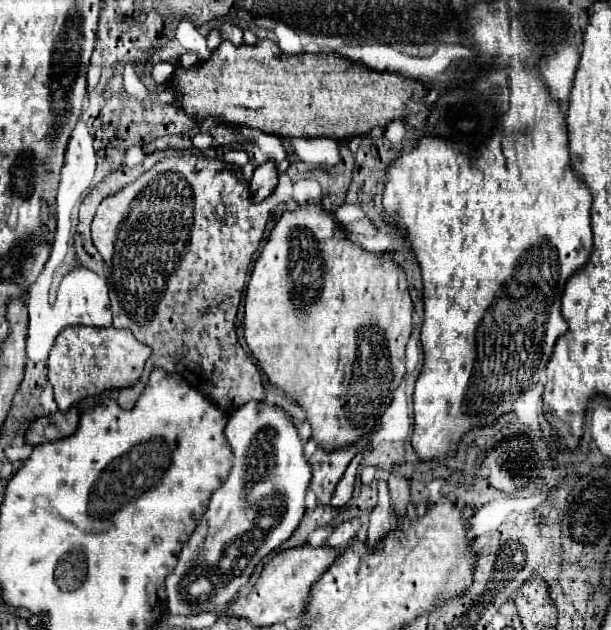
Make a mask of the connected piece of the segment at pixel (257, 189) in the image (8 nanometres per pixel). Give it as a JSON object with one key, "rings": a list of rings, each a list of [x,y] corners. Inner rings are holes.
{"rings":[[[266,161],[256,167],[254,177],[250,181],[250,189],[254,189],[254,197],[262,201],[262,197],[268,197],[278,185],[278,169],[274,161]]]}

